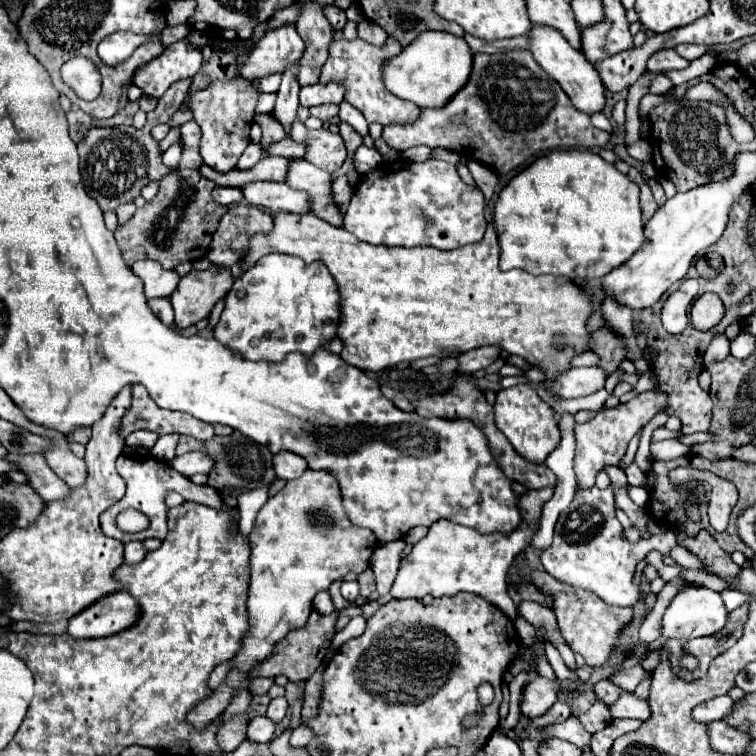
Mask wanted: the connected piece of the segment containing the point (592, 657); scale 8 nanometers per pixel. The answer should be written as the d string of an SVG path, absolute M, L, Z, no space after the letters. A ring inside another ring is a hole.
M535 571L531 581L553 599L553 611L557 615L557 623L565 643L571 647L573 653L583 655L589 667L603 667L607 657L615 651L617 635L623 631L625 625L633 621L633 609L629 607L615 607L607 605L603 599L593 595L593 591L585 591L579 587L569 587L565 583L557 583L557 579L549 577L549 573Z

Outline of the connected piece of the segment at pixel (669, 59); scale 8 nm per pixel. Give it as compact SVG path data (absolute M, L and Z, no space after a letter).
M675 49L659 51L653 57L649 57L649 61L647 61L647 69L651 73L663 73L669 69L685 69L685 67L689 67L689 61L683 59L681 55L677 55Z

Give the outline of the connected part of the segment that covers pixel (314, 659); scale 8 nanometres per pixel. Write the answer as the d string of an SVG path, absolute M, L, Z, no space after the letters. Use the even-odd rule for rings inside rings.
M339 579L339 581L335 581L335 583L329 587L329 591L333 591L331 597L335 597L335 601L337 601L337 603L335 603L335 613L333 613L333 615L319 615L317 611L313 611L305 627L289 631L289 635L287 635L281 643L277 643L273 655L271 655L267 661L263 661L261 665L255 667L257 671L251 673L253 677L277 677L277 675L285 675L289 681L301 683L301 681L307 681L307 679L315 673L315 669L319 667L319 661L323 661L323 657L325 657L325 653L327 653L327 649L329 649L331 637L335 635L337 611L341 611L343 607L349 605L349 601L343 599L343 595L341 595L341 591L339 591L341 583L343 583L343 581Z

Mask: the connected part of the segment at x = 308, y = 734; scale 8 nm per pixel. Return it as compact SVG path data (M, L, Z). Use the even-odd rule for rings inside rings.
M297 727L297 729L293 729L289 743L291 743L291 747L305 747L305 745L309 745L311 739L313 739L313 731L309 727Z

